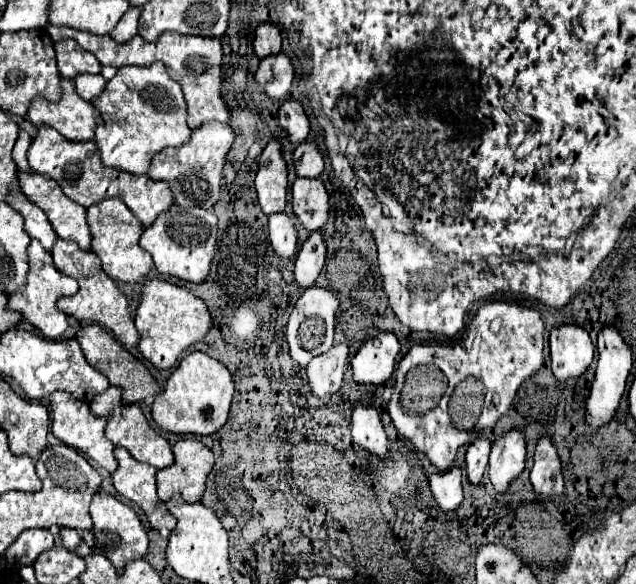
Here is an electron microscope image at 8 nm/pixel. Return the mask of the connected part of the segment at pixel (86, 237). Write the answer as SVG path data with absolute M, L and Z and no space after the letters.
M19 172L19 186L33 204L45 210L59 238L73 240L83 250L91 250L87 210L73 202L71 198L67 198L53 178Z

